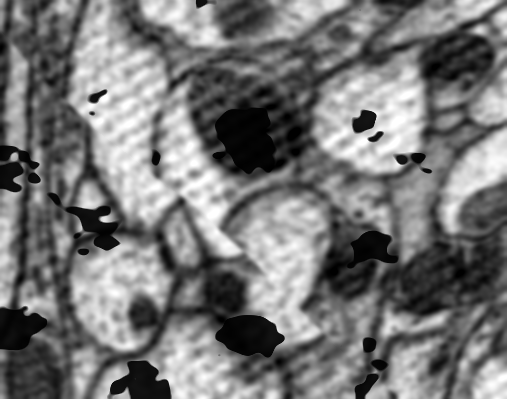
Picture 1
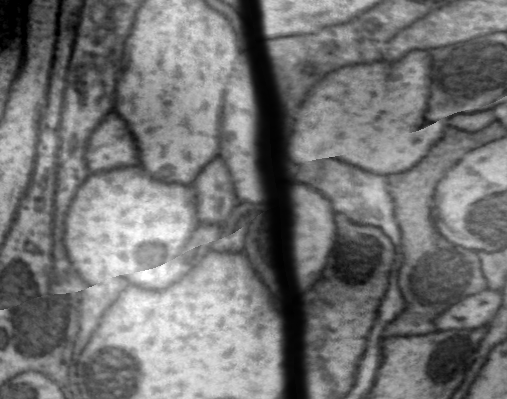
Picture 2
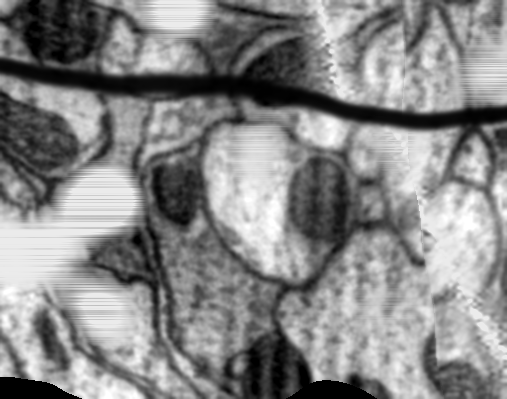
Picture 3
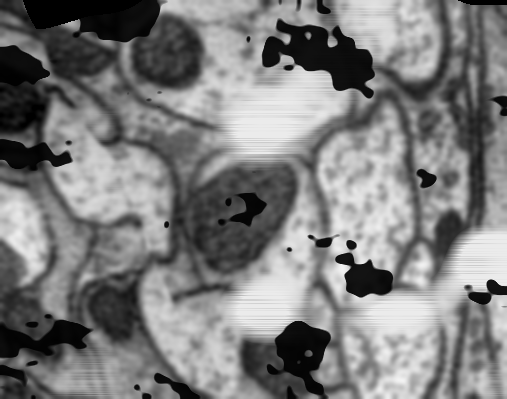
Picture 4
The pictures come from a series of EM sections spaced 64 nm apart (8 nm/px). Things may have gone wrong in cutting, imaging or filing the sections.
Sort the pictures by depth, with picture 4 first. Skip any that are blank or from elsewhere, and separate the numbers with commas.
4, 3, 2, 1

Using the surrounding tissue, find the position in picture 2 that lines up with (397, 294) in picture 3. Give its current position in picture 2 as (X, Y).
(174, 326)

